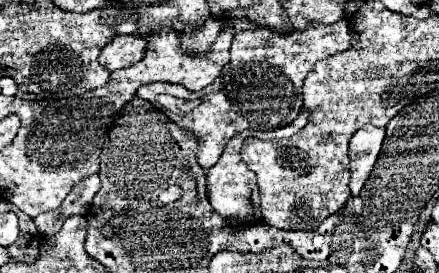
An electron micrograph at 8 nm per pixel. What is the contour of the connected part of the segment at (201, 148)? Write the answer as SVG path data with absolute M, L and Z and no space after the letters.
M342 18L338 24L332 26L312 26L308 30L294 30L292 34L278 34L272 32L268 28L256 28L256 30L246 30L234 36L232 46L230 46L230 62L226 64L226 70L222 76L218 76L210 86L206 86L204 90L200 90L200 100L202 104L198 104L192 112L188 112L186 116L180 116L180 120L174 120L182 130L194 134L198 138L198 150L196 150L196 162L198 166L202 166L204 170L212 168L220 154L224 152L224 146L228 144L228 140L246 130L276 130L282 128L286 124L290 124L302 108L302 82L306 78L306 74L312 70L312 66L332 54L344 52L350 46L350 30L348 30L348 22Z

